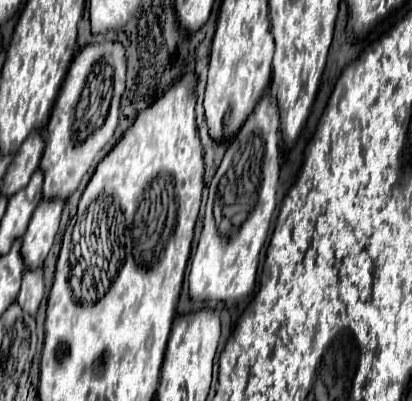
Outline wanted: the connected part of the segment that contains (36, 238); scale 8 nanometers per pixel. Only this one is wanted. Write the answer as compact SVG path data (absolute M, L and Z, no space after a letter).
M42 199L38 203L30 219L30 225L22 237L22 257L28 269L42 267L58 233L62 207L64 207L62 199Z

